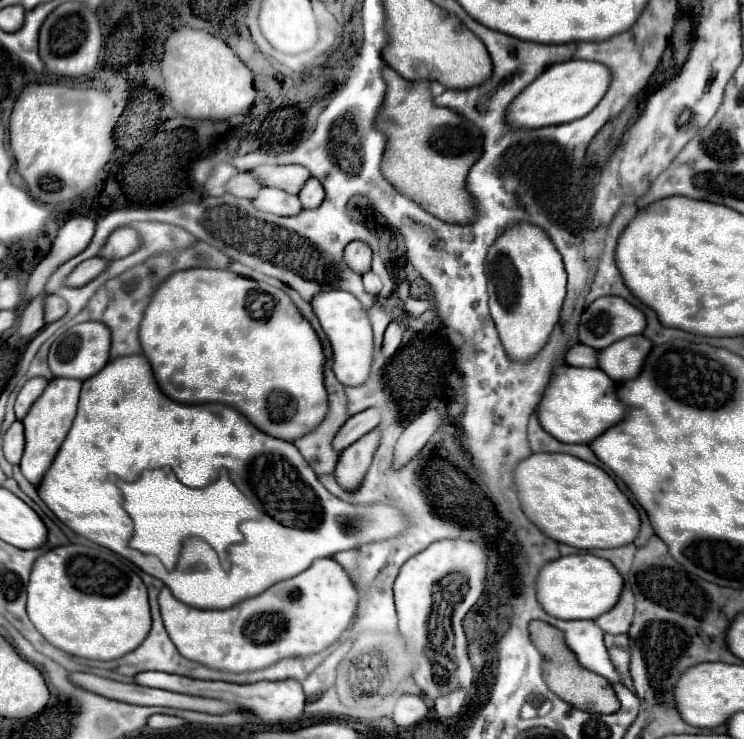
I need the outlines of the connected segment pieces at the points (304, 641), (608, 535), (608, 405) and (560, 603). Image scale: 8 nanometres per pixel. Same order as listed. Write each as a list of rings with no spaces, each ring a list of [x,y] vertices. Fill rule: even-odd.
[[[316,559],[300,575],[280,581],[230,609],[202,611],[188,607],[168,587],[162,587],[158,603],[164,627],[180,655],[212,669],[244,673],[264,669],[286,657],[304,657],[330,647],[346,631],[358,605],[358,591],[334,559]]]
[[[532,453],[514,469],[520,507],[546,537],[576,549],[612,549],[634,541],[640,517],[604,469],[564,453]]]
[[[560,365],[548,381],[542,399],[536,405],[536,413],[542,429],[562,443],[590,443],[596,435],[602,435],[612,427],[612,423],[620,421],[624,407],[620,407],[620,401],[616,399],[616,383],[612,383],[604,371]]]
[[[590,553],[566,555],[546,563],[536,577],[536,597],[542,609],[556,619],[598,619],[600,611],[608,611],[620,599],[622,577],[616,567]]]

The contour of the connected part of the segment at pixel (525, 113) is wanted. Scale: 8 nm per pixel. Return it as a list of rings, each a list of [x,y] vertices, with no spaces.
[[[564,61],[548,67],[540,77],[536,77],[506,109],[506,121],[514,129],[540,129],[546,125],[560,125],[576,121],[588,115],[604,97],[610,87],[610,71],[596,61]]]

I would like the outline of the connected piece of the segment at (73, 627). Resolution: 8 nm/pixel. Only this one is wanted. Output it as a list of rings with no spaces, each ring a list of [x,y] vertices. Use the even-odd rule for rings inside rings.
[[[64,545],[46,551],[36,559],[28,583],[28,617],[34,627],[44,635],[54,647],[94,661],[112,661],[124,657],[128,651],[136,649],[150,627],[150,605],[146,585],[134,571],[134,565],[116,555],[114,551],[100,545]]]

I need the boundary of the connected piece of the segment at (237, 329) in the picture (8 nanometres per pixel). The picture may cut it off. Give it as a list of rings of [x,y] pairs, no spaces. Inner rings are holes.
[[[220,269],[178,271],[152,293],[138,337],[160,391],[178,403],[196,405],[212,401],[230,405],[256,423],[260,431],[288,441],[306,435],[324,419],[328,395],[324,395],[324,379],[320,379],[324,365],[322,345],[292,299],[268,283]],[[234,337],[248,337],[248,341],[242,343]]]

